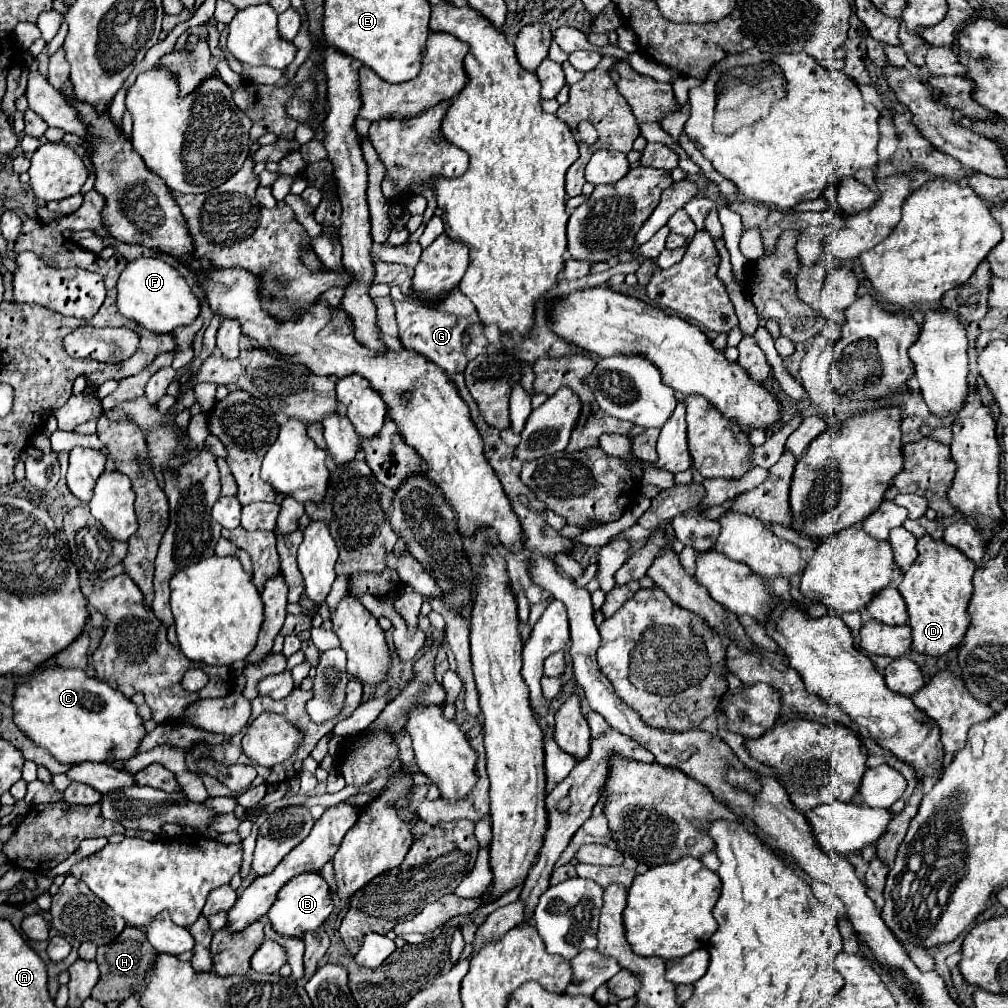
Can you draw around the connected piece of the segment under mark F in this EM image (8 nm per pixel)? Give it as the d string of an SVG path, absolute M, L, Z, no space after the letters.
M135 259L125 267L117 281L117 309L139 327L163 335L173 333L177 327L191 325L199 315L199 299L169 263L161 259Z

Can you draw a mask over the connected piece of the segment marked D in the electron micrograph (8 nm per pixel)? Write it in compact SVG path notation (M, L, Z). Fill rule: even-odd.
M955 521L945 529L943 541L935 541L929 535L923 535L917 543L919 557L915 563L905 571L903 581L897 585L899 593L903 595L907 603L907 613L909 613L909 627L913 631L913 645L911 649L925 653L925 655L943 655L951 647L957 647L961 639L965 637L969 619L967 619L967 603L973 593L971 577L975 571L973 561L983 559L983 549L985 541L983 537L967 523L967 521Z

